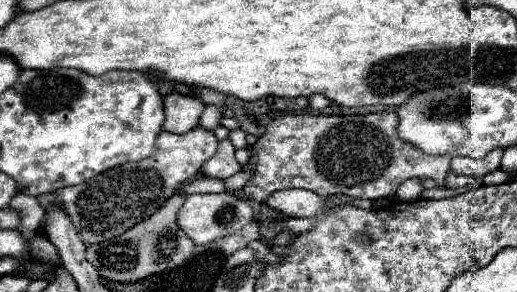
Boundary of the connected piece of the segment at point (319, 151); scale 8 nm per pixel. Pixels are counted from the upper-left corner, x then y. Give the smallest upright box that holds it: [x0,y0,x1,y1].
[244,112,450,202]

